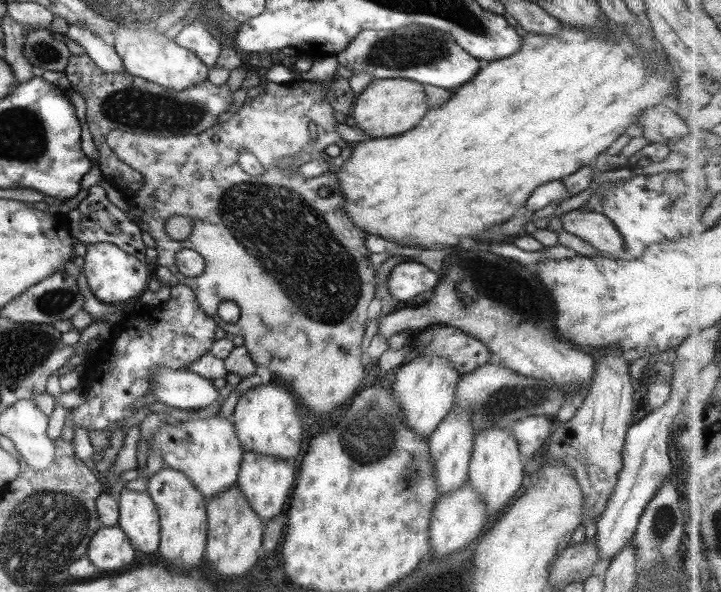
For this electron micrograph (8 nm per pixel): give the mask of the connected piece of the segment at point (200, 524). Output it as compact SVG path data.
M166 466L148 479L147 489L160 517L160 558L173 567L192 571L204 566L207 545L208 515L206 497L182 471Z

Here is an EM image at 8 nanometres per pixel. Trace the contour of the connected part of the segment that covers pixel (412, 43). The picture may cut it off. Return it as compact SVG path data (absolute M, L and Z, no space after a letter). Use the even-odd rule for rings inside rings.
M418 24L396 30L361 30L349 43L346 50L336 54L340 66L353 73L367 72L374 79L403 78L455 90L480 72L479 61L458 46L454 37Z

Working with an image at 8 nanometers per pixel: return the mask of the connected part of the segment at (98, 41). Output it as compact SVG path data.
M71 24L68 32L65 33L67 38L78 42L86 52L86 55L94 62L98 68L106 72L124 71L122 59L118 57L116 49L103 38L88 30L85 26Z

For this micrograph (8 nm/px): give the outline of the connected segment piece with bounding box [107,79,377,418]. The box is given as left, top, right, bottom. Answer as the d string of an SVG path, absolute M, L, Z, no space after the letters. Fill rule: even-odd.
M306 79L292 80L289 84L278 84L275 82L267 82L265 90L260 93L255 98L248 97L245 102L240 106L240 109L234 113L227 121L222 123L216 123L210 130L206 130L204 134L189 134L188 136L154 136L154 135L138 135L132 134L130 132L124 132L123 130L111 130L107 134L107 144L110 148L116 152L118 158L125 162L132 168L132 170L139 172L143 178L143 185L132 192L129 195L124 195L126 204L130 208L129 214L131 216L131 221L136 223L136 226L140 228L142 232L148 232L156 242L156 252L158 256L154 267L164 266L169 268L176 278L176 282L184 284L190 287L195 294L196 302L199 304L200 308L207 314L210 318L213 318L220 328L223 328L228 334L228 337L232 336L242 336L244 338L243 345L248 349L252 360L257 364L257 366L264 366L269 368L273 374L273 380L278 380L282 382L288 390L294 395L302 400L308 410L316 412L320 418L326 418L334 408L338 408L340 404L349 403L352 400L352 396L356 396L357 388L360 386L360 382L364 378L365 366L362 362L363 352L362 352L362 338L364 338L364 330L366 328L366 318L368 318L368 304L372 302L375 297L375 285L376 285L376 269L370 262L371 252L366 248L366 234L356 228L352 224L352 220L348 218L348 214L342 208L346 203L346 198L342 196L340 192L338 182L338 171L341 169L343 164L346 164L350 157L352 156L354 145L350 142L341 138L338 135L334 126L336 126L336 117L334 117L335 110L332 108L328 99L326 99L326 93L328 88L320 81L307 81ZM218 136L218 142L214 142L212 138ZM330 144L336 144L341 148L341 153L336 158L330 158L325 152L325 148L330 146ZM241 148L246 148L259 159L260 164L264 167L264 173L261 175L250 175L246 173L238 163L238 150ZM297 154L300 155L294 163L287 168L278 168L276 166L278 160L281 158ZM314 159L324 159L330 163L331 167L326 172L320 176L313 178L305 178L303 175L297 172L299 166L308 161ZM322 186L329 186L331 188L330 194L326 198L319 196L319 188ZM170 216L188 216L192 218L193 229L190 235L187 237L186 242L176 242L171 239L166 233L164 226L166 220ZM182 248L192 248L196 250L198 254L201 254L205 260L205 269L203 273L196 277L185 277L182 273L178 271L174 264L174 257L179 250ZM224 300L230 300L230 302L235 302L240 310L241 315L236 323L227 323L222 320L218 315L218 306L220 302Z

